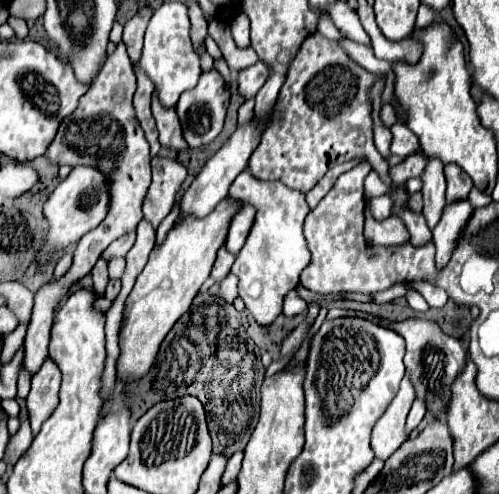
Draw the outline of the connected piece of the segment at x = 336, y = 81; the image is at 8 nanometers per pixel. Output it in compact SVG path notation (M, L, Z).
M319 32L305 38L289 64L271 120L249 160L249 172L259 180L281 180L293 190L309 192L333 164L363 156L381 180L387 186L393 186L389 192L393 216L405 222L411 242L421 246L431 238L431 230L425 224L423 214L417 214L407 206L409 194L391 180L389 164L373 144L371 102L367 96L371 84L373 76L353 62L337 42L323 38Z

